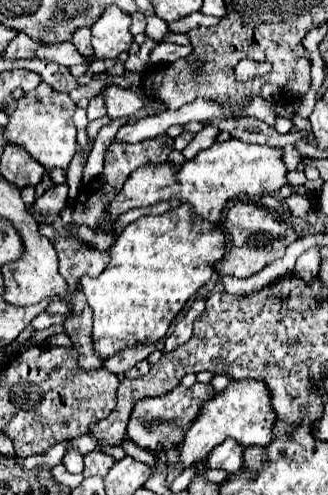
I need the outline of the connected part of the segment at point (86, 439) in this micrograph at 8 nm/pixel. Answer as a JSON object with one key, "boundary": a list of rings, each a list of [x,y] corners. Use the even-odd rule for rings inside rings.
{"boundary":[[[84,434],[84,436],[80,436],[80,438],[76,438],[76,440],[72,440],[72,444],[82,452],[82,454],[88,454],[88,452],[92,452],[94,450],[94,438],[90,436],[90,434]]]}

